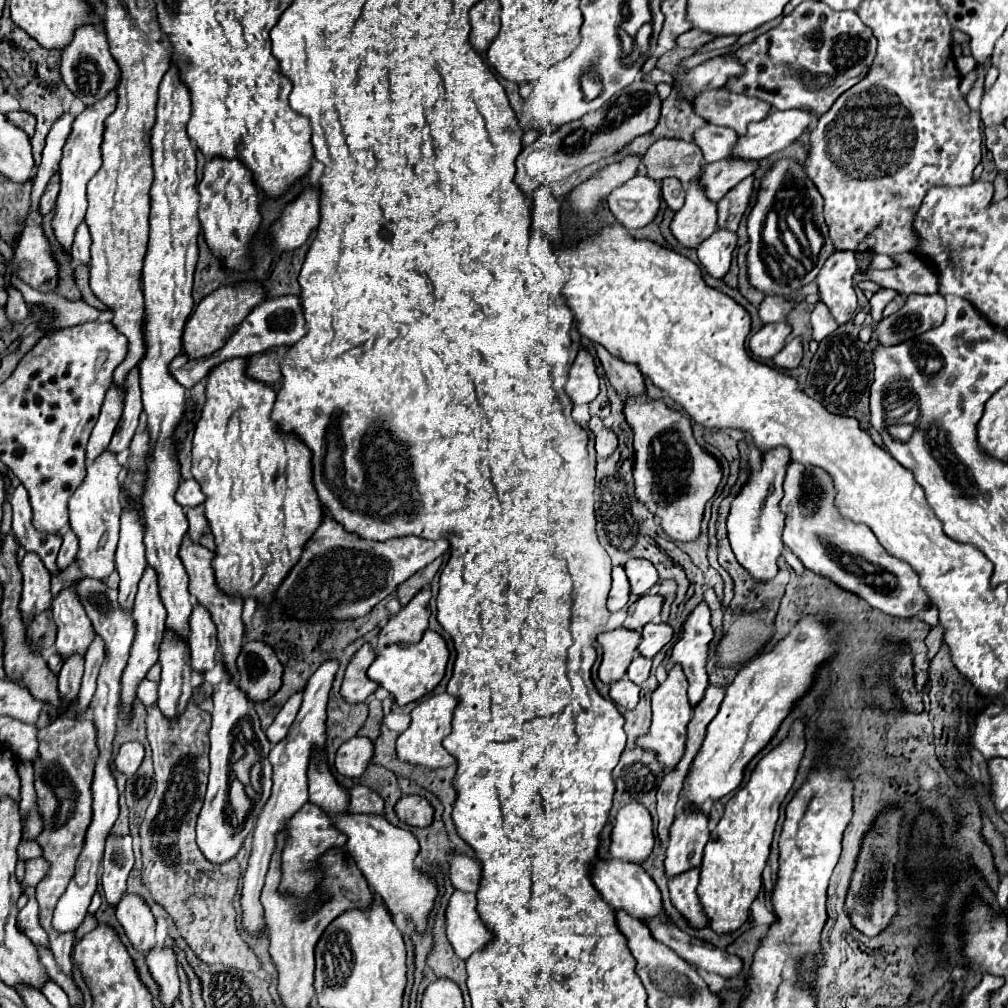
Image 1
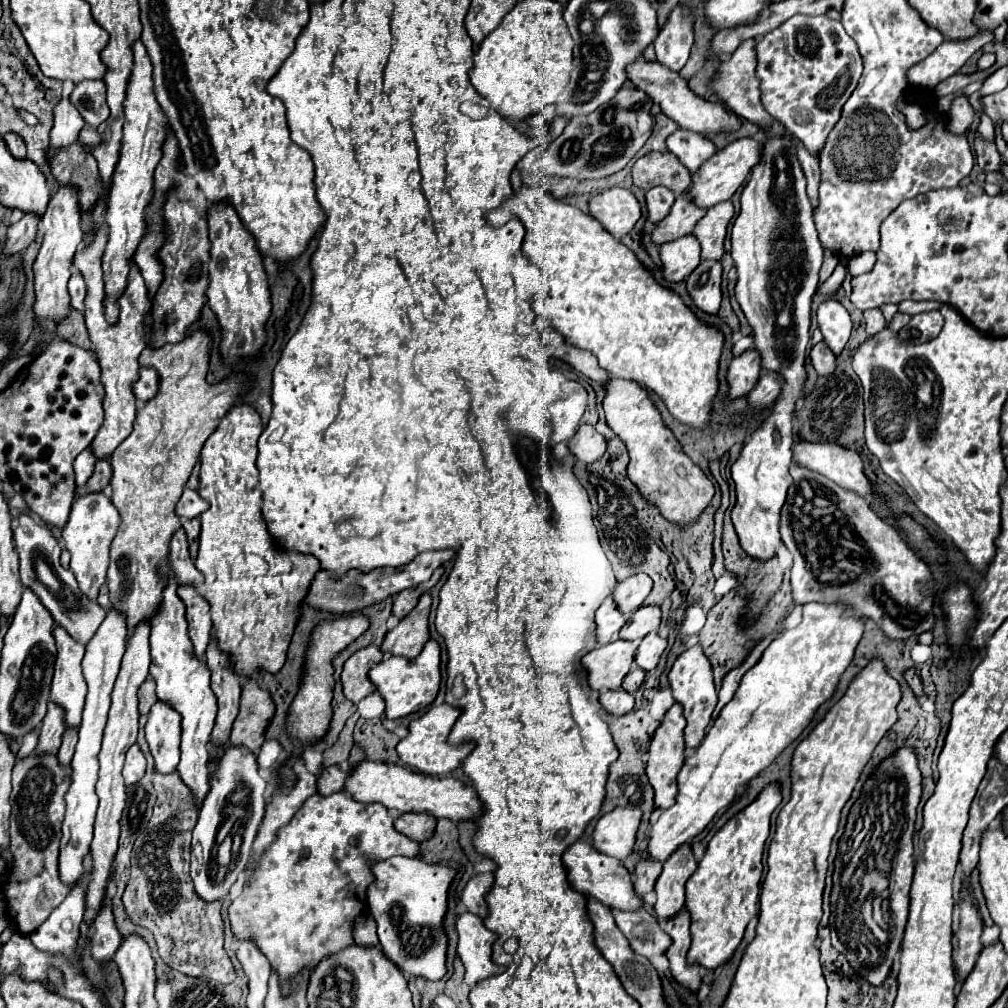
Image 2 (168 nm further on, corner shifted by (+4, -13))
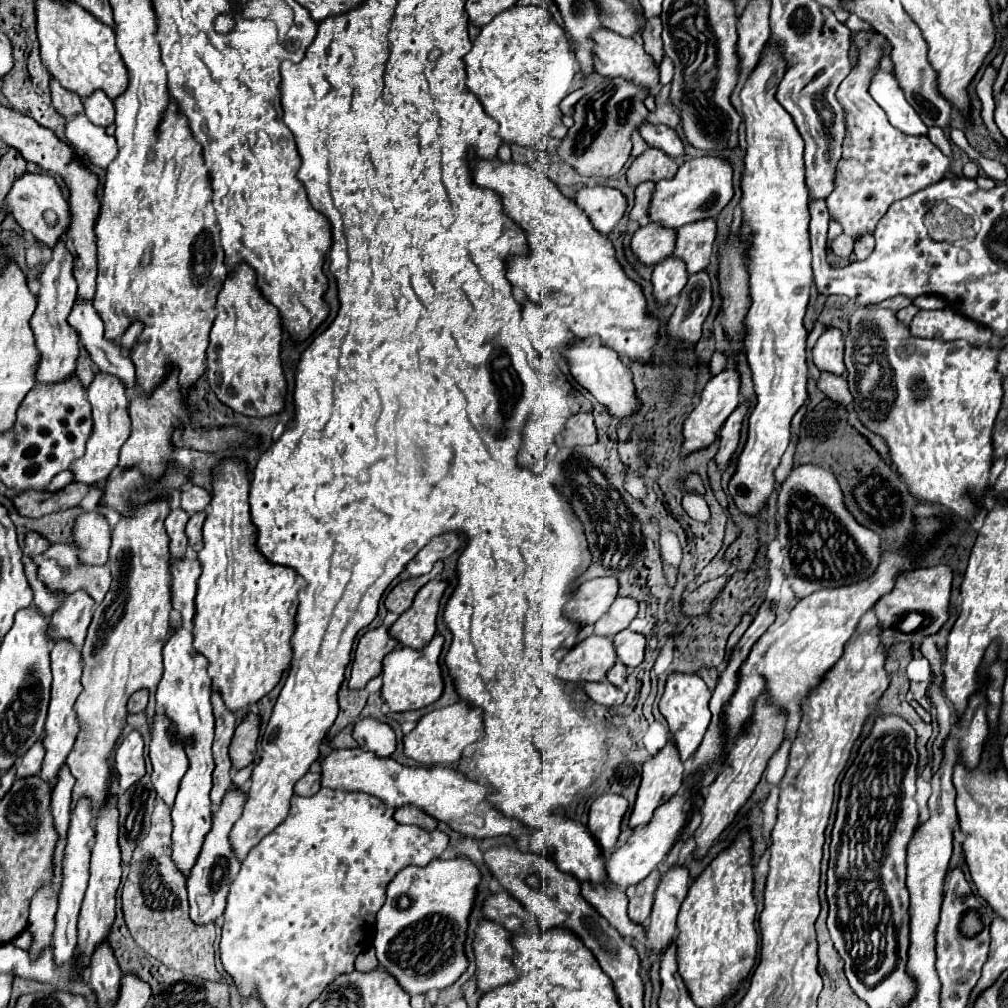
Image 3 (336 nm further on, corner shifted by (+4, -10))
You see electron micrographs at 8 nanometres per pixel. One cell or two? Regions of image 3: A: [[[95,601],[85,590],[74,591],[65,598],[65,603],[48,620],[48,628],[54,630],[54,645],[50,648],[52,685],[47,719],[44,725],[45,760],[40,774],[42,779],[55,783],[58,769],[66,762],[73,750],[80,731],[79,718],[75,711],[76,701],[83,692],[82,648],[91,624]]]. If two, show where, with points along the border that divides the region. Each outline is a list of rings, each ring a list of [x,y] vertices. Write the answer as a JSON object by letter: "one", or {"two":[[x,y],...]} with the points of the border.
{"A":{"two":[[55,641],[65,637],[76,648],[81,650]]}}

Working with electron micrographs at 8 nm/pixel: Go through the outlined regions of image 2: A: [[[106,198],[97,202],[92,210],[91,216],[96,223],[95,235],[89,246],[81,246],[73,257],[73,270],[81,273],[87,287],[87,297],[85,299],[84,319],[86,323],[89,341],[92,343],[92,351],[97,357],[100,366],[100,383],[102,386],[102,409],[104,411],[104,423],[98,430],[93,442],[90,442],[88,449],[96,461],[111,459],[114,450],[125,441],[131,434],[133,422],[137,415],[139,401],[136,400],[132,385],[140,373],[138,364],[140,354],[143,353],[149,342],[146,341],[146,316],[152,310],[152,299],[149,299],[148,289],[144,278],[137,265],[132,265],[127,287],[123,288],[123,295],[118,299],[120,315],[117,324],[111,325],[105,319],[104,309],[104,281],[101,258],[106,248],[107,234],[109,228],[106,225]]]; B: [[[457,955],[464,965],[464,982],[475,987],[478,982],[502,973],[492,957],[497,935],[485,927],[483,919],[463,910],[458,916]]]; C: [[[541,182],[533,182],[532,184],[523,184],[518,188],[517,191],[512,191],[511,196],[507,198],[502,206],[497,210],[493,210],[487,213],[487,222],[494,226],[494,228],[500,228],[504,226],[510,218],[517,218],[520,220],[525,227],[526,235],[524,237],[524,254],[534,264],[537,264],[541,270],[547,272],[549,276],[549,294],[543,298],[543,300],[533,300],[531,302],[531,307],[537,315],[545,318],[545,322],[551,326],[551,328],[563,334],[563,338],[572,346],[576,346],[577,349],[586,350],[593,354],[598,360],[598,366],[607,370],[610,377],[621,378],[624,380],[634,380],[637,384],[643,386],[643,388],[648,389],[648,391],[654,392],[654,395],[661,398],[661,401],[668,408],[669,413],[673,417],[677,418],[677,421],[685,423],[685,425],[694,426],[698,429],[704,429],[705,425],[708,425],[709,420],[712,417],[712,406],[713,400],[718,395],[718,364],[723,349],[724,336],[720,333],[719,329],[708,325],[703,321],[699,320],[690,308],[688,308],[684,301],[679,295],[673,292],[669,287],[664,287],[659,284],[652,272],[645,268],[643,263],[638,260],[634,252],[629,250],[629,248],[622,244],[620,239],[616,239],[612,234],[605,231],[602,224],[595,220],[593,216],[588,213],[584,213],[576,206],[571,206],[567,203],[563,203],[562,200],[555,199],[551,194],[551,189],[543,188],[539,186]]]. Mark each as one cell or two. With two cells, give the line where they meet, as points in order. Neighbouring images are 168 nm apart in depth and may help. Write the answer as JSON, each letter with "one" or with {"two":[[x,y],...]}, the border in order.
{"A":"one","B":"one","C":"one"}

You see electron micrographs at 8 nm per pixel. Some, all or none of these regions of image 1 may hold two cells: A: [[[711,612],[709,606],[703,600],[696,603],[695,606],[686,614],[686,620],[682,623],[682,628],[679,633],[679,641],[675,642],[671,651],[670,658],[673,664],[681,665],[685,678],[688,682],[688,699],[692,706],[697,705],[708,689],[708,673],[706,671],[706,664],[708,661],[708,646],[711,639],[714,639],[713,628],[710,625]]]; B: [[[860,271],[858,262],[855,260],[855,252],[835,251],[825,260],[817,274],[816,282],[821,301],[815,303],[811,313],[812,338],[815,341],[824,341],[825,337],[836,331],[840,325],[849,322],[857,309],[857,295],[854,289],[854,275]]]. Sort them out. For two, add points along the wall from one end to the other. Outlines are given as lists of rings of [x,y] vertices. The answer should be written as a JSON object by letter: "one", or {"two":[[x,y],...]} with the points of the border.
{"A":"one","B":{"two":[[822,300],[833,319],[839,325]]}}

